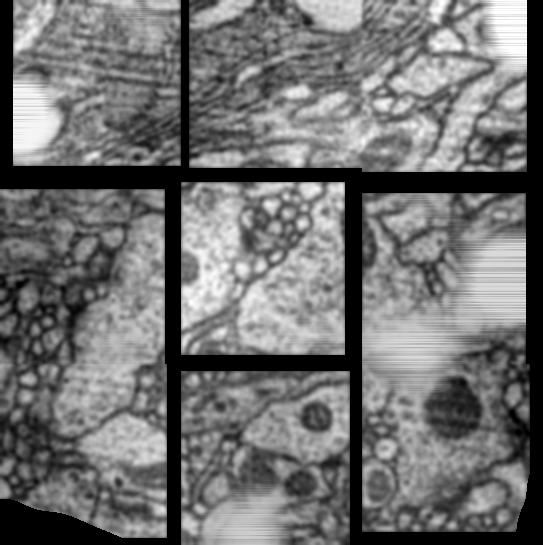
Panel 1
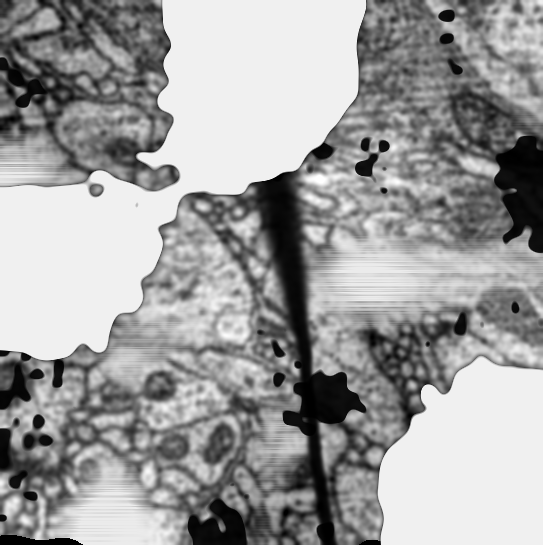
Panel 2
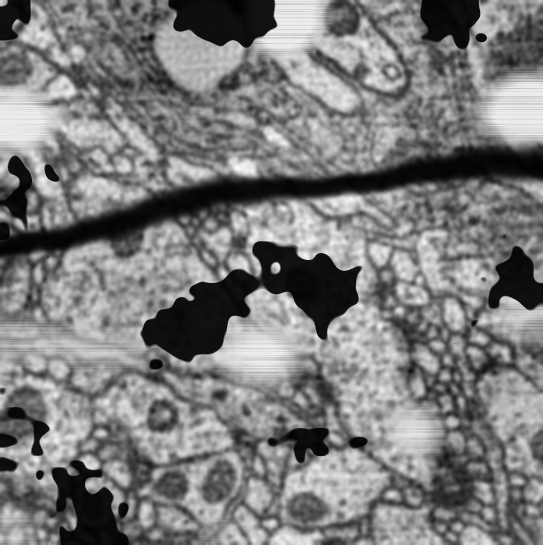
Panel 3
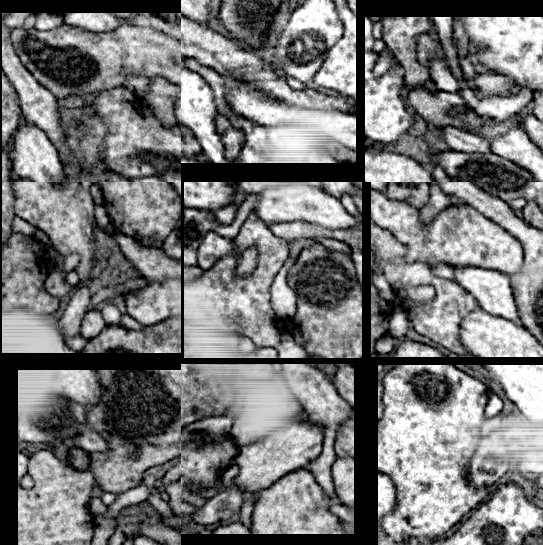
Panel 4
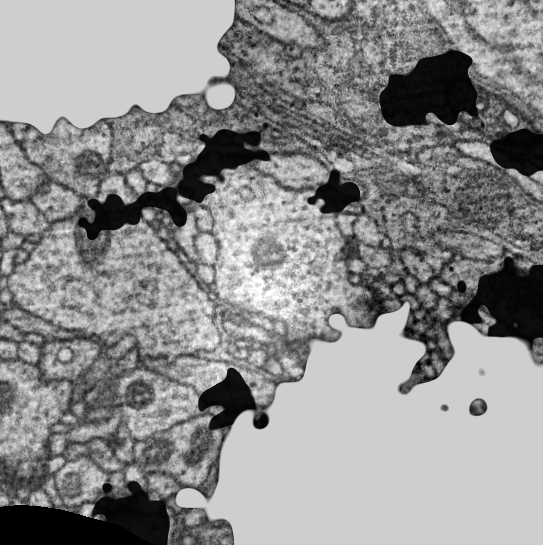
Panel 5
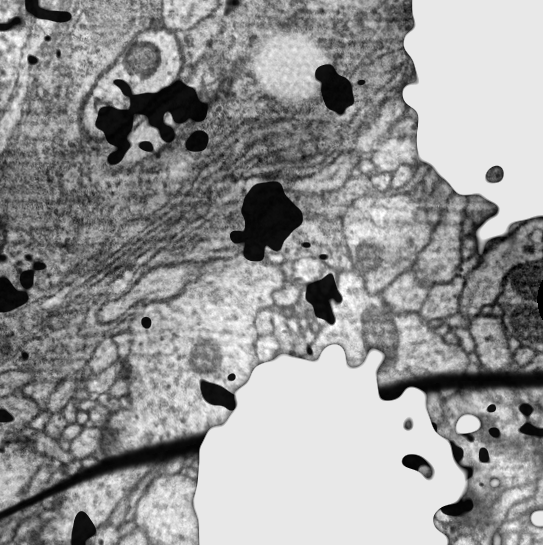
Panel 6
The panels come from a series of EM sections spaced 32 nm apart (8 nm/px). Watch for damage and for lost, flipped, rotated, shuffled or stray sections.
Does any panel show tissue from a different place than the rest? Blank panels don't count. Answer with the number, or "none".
4

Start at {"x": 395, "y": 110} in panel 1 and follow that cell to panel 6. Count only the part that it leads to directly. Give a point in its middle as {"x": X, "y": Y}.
{"x": 404, "y": 176}

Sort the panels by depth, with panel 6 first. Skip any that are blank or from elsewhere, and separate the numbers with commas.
6, 5, 2, 3, 1

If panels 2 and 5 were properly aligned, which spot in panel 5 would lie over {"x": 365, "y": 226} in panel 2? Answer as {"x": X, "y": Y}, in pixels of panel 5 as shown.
{"x": 383, "y": 212}

